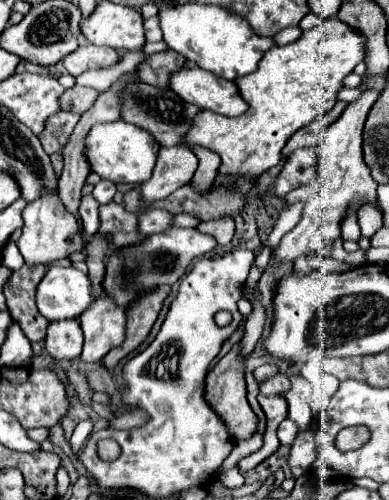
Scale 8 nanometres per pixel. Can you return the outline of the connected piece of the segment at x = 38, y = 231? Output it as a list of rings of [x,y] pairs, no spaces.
[[[50,192],[48,196],[40,196],[24,208],[24,228],[18,240],[18,248],[28,266],[34,264],[46,266],[52,260],[60,260],[72,252],[82,250],[82,236],[78,234],[78,222],[72,214],[64,210],[56,192]]]

